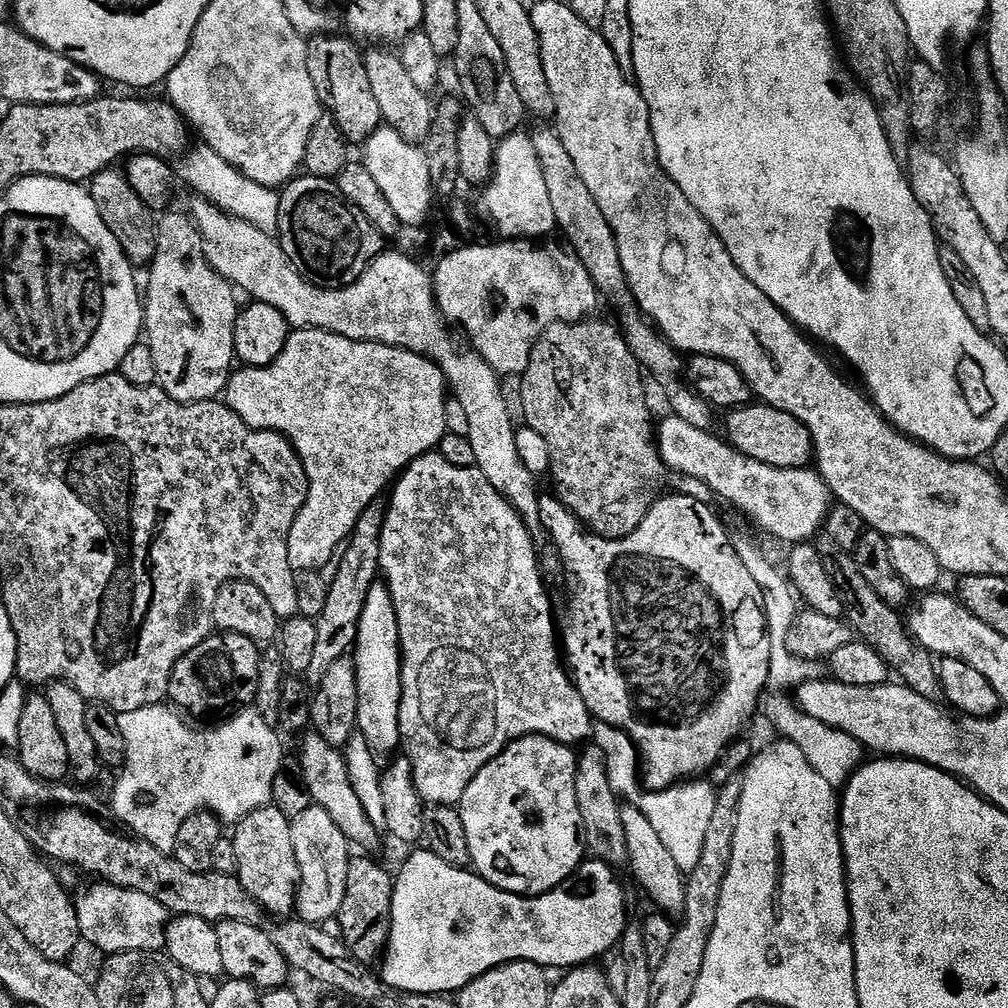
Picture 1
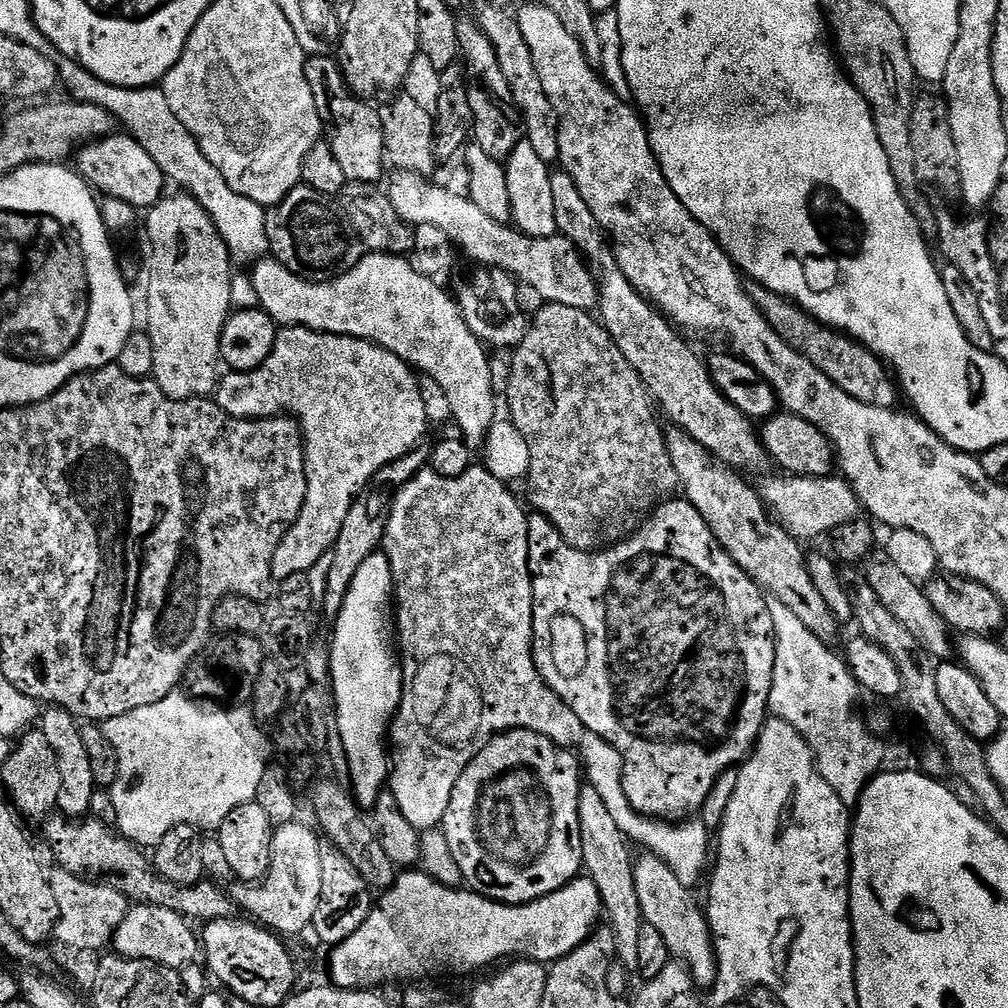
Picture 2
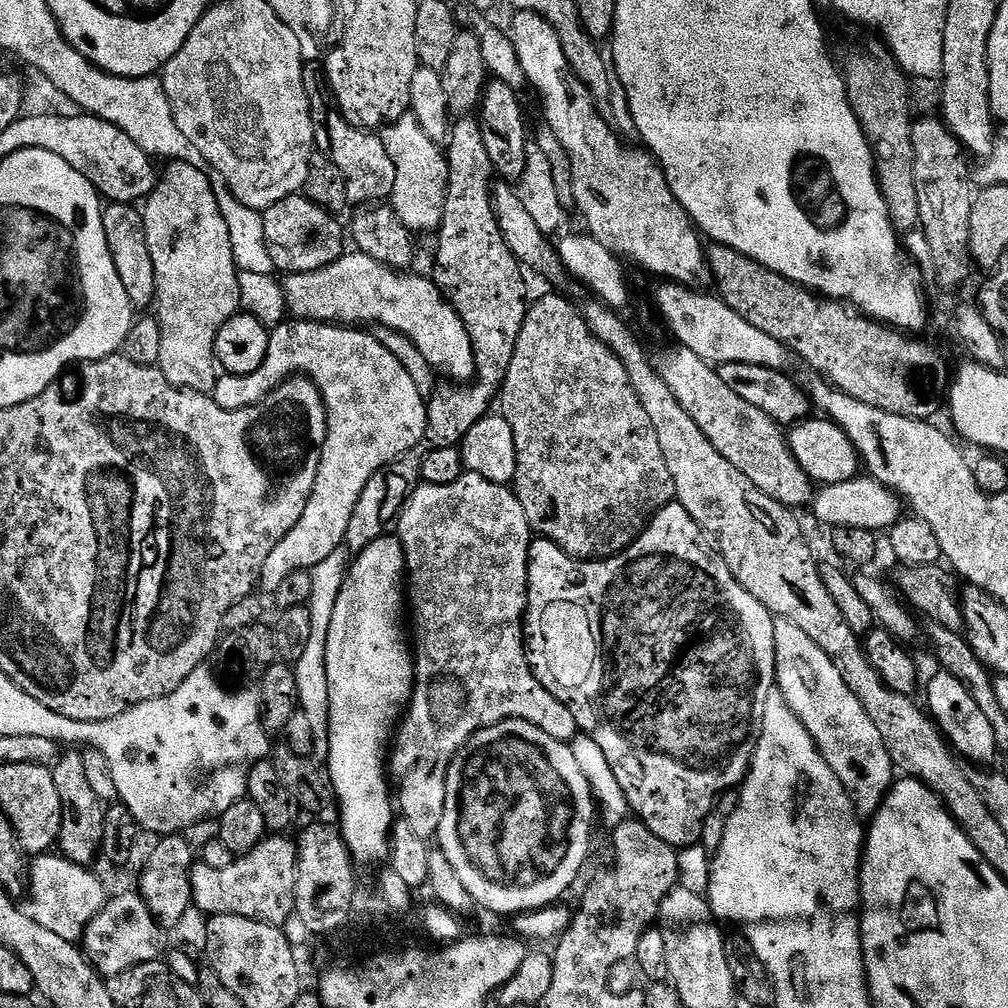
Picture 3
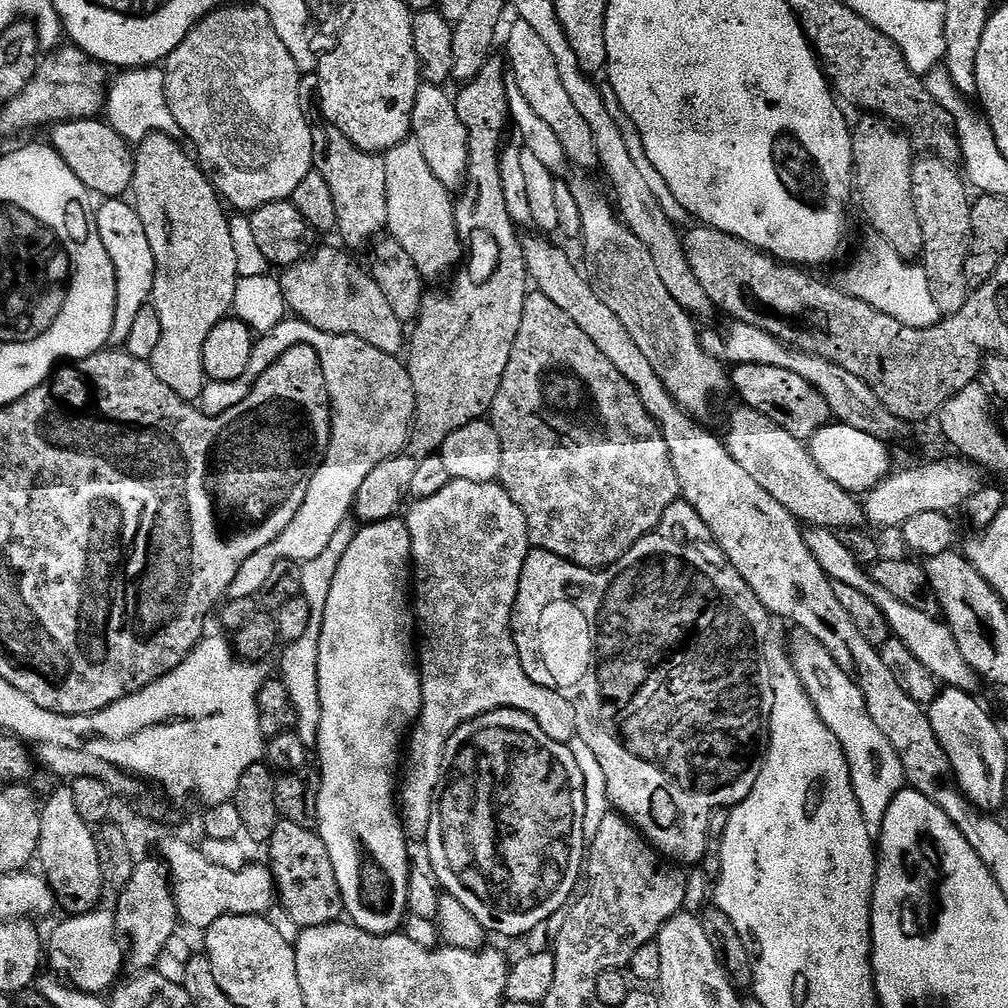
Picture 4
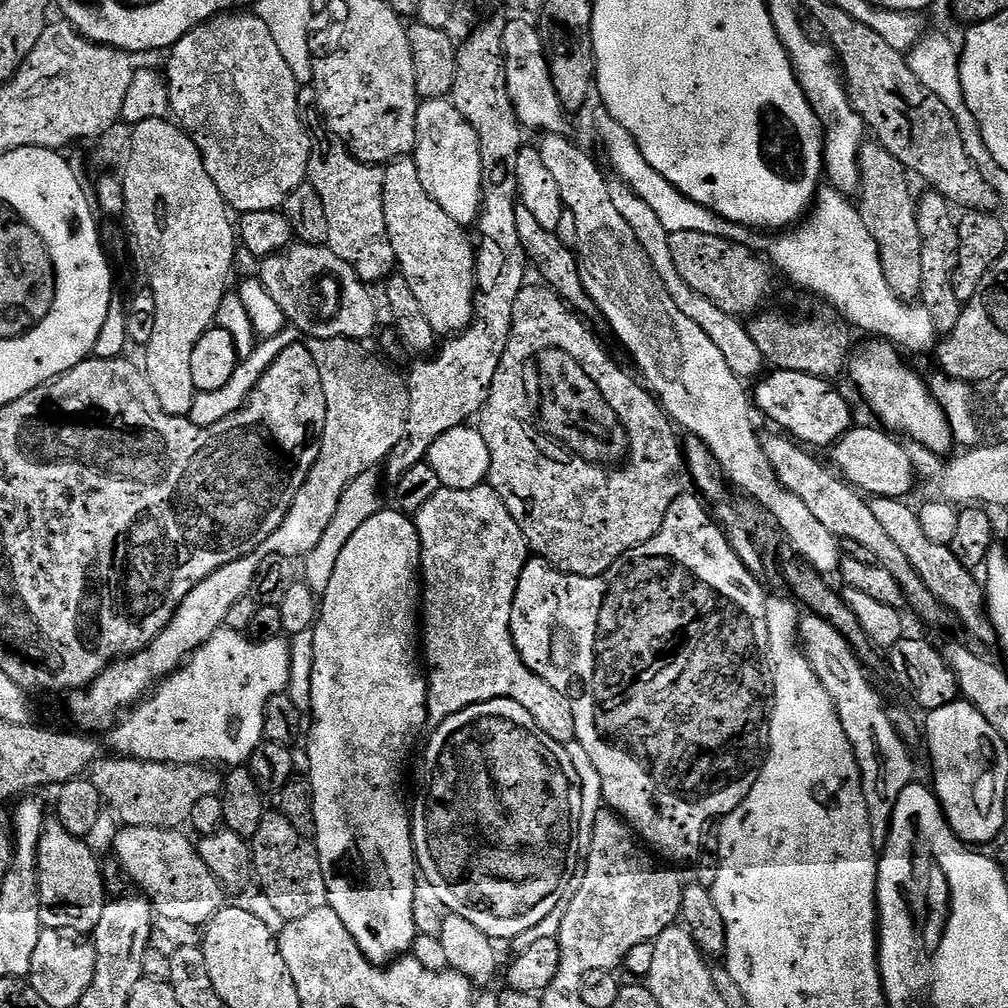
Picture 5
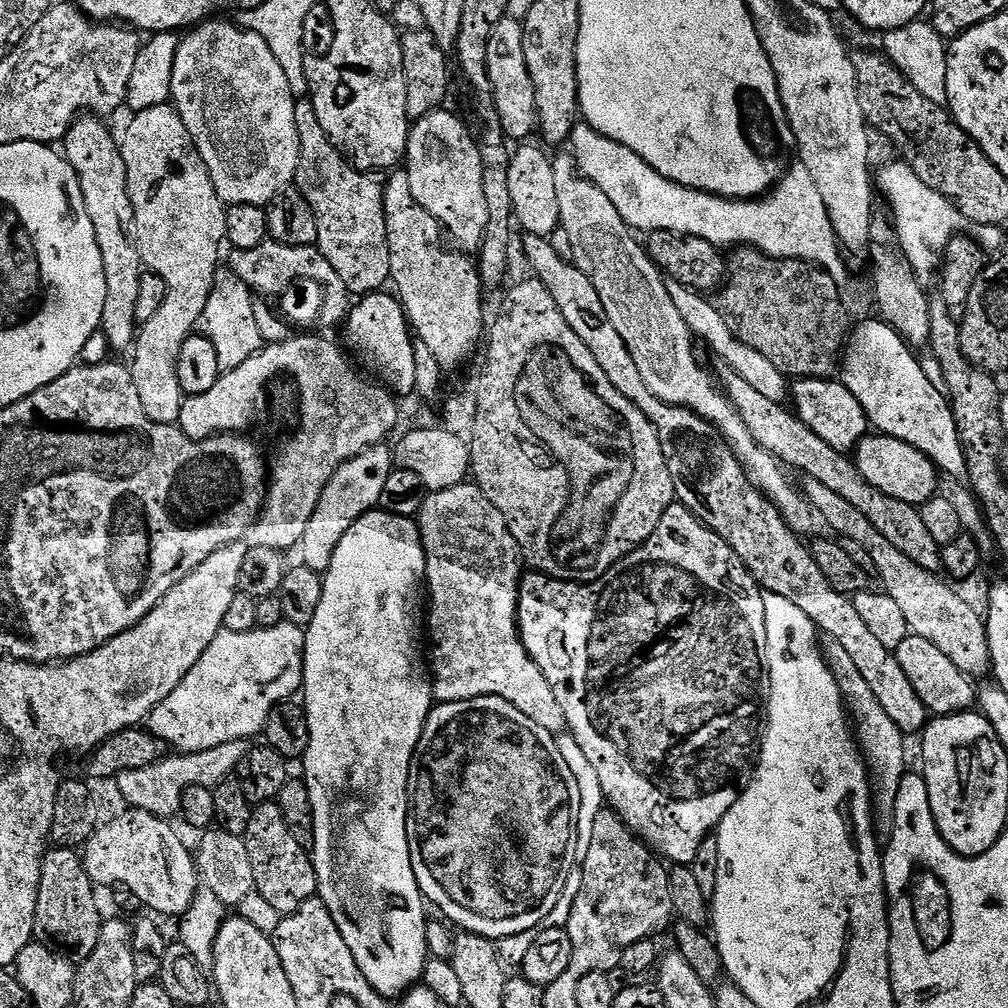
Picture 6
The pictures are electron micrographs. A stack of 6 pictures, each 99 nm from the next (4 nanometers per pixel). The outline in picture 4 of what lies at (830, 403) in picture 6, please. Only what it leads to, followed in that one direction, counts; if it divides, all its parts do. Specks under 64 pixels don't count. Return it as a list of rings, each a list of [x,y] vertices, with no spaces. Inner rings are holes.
[[[737,364],[730,372],[730,388],[740,395],[739,403],[743,407],[766,414],[766,418],[782,426],[786,434],[794,434],[794,438],[805,442],[811,441],[812,436],[833,419],[831,408],[823,395],[810,382],[790,370],[770,365]]]

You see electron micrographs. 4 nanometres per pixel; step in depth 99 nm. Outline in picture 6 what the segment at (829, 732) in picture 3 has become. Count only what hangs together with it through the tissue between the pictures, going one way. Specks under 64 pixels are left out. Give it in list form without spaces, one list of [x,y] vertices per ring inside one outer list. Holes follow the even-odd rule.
[[[825,639],[822,644],[822,655],[828,669],[834,674],[838,682],[840,696],[844,699],[844,707],[851,718],[854,734],[860,746],[869,774],[869,788],[872,791],[873,828],[876,832],[876,844],[885,848],[894,830],[894,806],[897,804],[898,789],[902,778],[907,775],[905,735],[898,730],[894,722],[887,717],[886,710],[874,698],[873,692],[862,678],[862,673],[856,669],[855,663],[850,659],[850,653],[839,642]]]

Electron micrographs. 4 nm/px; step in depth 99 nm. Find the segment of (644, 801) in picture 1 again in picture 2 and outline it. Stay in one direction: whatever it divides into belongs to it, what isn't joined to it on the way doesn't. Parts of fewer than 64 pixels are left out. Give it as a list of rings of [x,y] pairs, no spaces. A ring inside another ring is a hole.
[[[591,734],[583,736],[578,745],[578,760],[582,765],[582,772],[587,783],[594,790],[598,790],[598,794],[602,794],[602,800],[609,807],[614,822],[618,822],[618,826],[635,843],[637,840],[638,843],[645,844],[643,847],[647,851],[662,858],[662,862],[666,862],[666,866],[674,870],[682,886],[695,889],[696,883],[704,876],[704,867],[708,864],[710,829],[704,825],[704,821],[699,818],[688,818],[683,822],[657,822],[655,819],[645,818],[639,812],[635,812],[632,803],[628,800],[628,795],[624,793],[626,769],[623,755],[614,745],[608,744],[601,737]]]

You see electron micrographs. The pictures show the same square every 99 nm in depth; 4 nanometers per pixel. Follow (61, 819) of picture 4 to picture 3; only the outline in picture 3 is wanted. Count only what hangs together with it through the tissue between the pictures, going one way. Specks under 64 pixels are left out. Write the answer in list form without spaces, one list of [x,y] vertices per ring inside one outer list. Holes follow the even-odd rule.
[[[61,751],[56,762],[51,765],[51,770],[54,786],[58,786],[58,798],[62,798],[64,807],[58,841],[59,855],[72,864],[91,865],[91,860],[97,859],[100,852],[105,805],[86,782],[86,769],[82,766],[82,755],[79,751]]]

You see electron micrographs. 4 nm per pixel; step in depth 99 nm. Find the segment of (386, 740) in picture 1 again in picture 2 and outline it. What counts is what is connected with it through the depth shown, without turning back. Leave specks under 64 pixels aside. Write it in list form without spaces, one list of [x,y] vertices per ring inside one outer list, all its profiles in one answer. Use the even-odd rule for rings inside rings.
[[[376,551],[362,562],[342,610],[334,617],[336,629],[332,632],[330,655],[332,657],[332,683],[330,691],[336,701],[334,726],[341,735],[345,747],[347,771],[352,771],[351,791],[361,809],[375,809],[381,803],[380,791],[385,791],[386,781],[390,776],[390,752],[386,747],[386,737],[390,725],[400,708],[400,699],[404,696],[404,670],[402,657],[398,651],[398,633],[394,627],[394,589],[390,562],[383,551]]]

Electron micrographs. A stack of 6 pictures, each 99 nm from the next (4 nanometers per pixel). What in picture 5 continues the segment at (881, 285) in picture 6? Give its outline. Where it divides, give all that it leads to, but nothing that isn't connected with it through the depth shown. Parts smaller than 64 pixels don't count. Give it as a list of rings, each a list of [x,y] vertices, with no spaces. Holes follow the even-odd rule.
[[[866,142],[860,148],[860,217],[880,247],[886,286],[890,286],[899,300],[912,302],[922,290],[922,234],[918,234],[917,201],[914,196],[912,200],[908,176],[902,162],[898,162],[898,158],[894,158],[894,154],[890,154],[890,150],[886,150],[880,143]]]

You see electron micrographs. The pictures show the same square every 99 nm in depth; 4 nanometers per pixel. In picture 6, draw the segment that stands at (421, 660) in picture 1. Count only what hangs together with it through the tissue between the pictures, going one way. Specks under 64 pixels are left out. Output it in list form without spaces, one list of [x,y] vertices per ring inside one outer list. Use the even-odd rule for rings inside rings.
[[[465,482],[450,490],[429,492],[418,523],[426,558],[426,636],[432,639],[430,676],[433,697],[441,704],[449,704],[483,696],[500,696],[510,702],[510,706],[522,710],[526,718],[534,718],[542,730],[563,733],[566,728],[565,705],[520,641],[516,607],[520,601],[522,553],[514,534],[510,534],[506,518],[475,483]]]

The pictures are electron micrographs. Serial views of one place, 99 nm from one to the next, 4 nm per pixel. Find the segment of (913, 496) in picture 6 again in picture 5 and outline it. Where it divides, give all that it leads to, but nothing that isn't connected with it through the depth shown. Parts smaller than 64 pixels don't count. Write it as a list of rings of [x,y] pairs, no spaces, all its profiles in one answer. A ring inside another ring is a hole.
[[[854,426],[840,439],[840,443],[831,449],[831,463],[847,483],[869,497],[885,496],[895,500],[908,498],[912,487],[918,484],[917,474],[903,450],[901,441],[887,431],[876,428]]]

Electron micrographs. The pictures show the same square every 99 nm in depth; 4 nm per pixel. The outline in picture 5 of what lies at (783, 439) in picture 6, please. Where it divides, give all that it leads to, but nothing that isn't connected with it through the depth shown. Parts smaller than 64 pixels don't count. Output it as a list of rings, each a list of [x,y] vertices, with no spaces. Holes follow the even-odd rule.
[[[878,496],[871,501],[871,506],[882,530],[886,530],[887,536],[902,549],[902,554],[906,554],[906,562],[914,566],[926,590],[930,590],[930,594],[934,594],[934,598],[938,598],[938,602],[943,604],[951,615],[953,612],[960,619],[961,626],[978,643],[995,645],[997,643],[996,631],[988,617],[988,606],[981,581],[979,579],[976,581],[972,577],[975,576],[973,569],[962,566],[962,562],[954,558],[949,545],[933,542],[923,533],[919,511],[915,507],[911,508],[908,502],[903,499],[895,500]]]

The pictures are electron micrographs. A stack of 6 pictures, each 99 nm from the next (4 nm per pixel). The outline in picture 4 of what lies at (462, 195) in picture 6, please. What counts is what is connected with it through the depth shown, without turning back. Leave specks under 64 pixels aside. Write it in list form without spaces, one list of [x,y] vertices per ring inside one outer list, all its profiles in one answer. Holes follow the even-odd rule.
[[[421,83],[412,115],[412,136],[422,146],[422,154],[426,154],[430,170],[434,170],[434,178],[449,190],[456,190],[463,185],[468,172],[468,139],[466,126],[462,126],[462,118],[458,118],[455,99],[444,91],[439,84]]]

